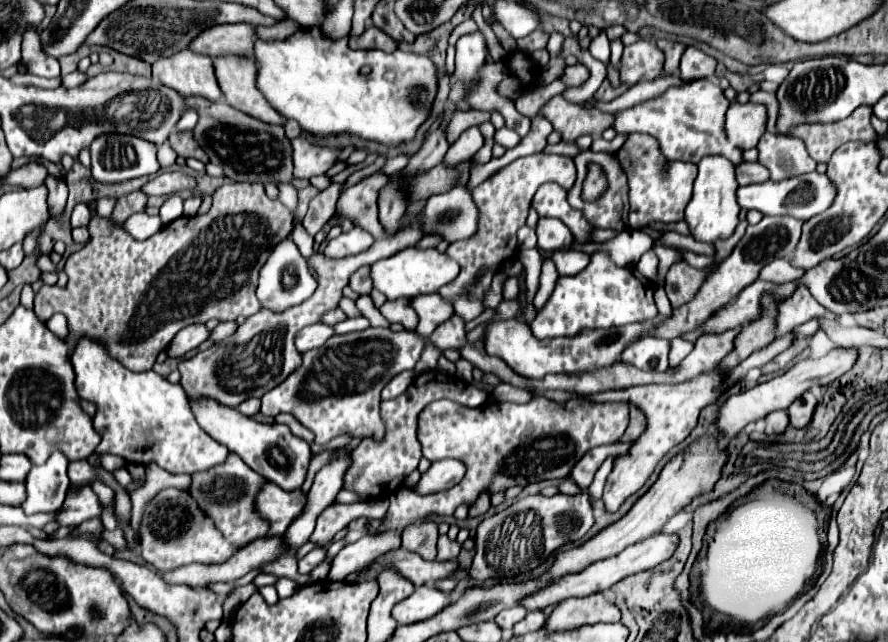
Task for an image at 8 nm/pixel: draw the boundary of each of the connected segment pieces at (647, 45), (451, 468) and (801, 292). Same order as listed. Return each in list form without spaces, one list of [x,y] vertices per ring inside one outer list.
[[[639,40],[623,50],[619,74],[621,82],[627,84],[653,80],[663,74],[663,52],[655,46],[655,42]]]
[[[459,460],[433,462],[429,470],[421,474],[421,480],[414,488],[415,492],[427,496],[427,494],[453,488],[463,478],[463,474],[465,474],[465,466]]]
[[[799,286],[795,290],[795,294],[787,302],[783,302],[783,306],[779,306],[777,336],[793,332],[795,326],[805,324],[813,318],[821,318],[821,316],[825,316],[825,312],[827,310],[813,298],[813,294],[805,286]]]

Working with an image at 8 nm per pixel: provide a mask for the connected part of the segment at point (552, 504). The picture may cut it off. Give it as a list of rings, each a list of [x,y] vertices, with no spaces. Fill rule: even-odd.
[[[587,491],[569,496],[569,494],[555,494],[555,496],[529,496],[511,504],[507,510],[483,520],[477,528],[475,536],[475,556],[469,570],[469,576],[485,582],[511,582],[523,574],[533,572],[541,564],[545,564],[553,552],[569,542],[581,540],[589,528],[595,524],[593,508],[589,504]],[[531,510],[535,520],[531,520]]]

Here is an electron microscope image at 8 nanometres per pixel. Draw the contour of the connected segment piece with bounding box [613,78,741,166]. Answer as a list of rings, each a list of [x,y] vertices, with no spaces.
[[[693,80],[681,86],[667,88],[661,96],[645,100],[627,110],[615,112],[613,128],[617,134],[645,132],[659,140],[663,154],[669,160],[683,160],[697,164],[703,156],[724,155],[737,166],[741,164],[741,152],[735,150],[725,138],[724,122],[729,100],[723,96],[723,90],[711,80]]]

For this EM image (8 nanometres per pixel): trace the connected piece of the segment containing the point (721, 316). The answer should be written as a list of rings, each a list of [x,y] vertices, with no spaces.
[[[755,280],[753,284],[743,288],[733,302],[719,308],[719,312],[709,316],[699,328],[685,332],[681,338],[687,342],[695,342],[703,334],[721,334],[725,330],[743,326],[743,322],[749,322],[755,314],[759,314],[759,298],[761,298],[763,290],[767,290],[771,286],[773,286],[773,282]]]

